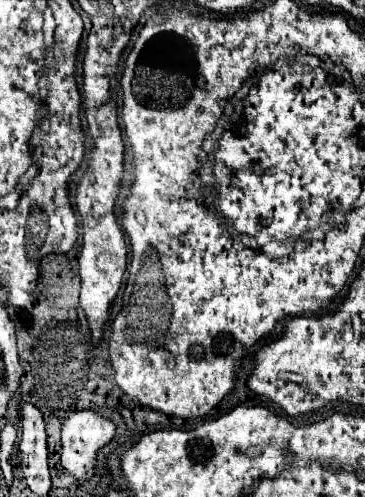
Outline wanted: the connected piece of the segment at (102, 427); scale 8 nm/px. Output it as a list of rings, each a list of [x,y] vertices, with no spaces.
[[[77,410],[73,414],[69,414],[63,422],[61,428],[61,450],[59,450],[59,460],[61,466],[71,472],[73,476],[77,476],[79,480],[87,480],[89,476],[93,476],[93,464],[95,464],[95,454],[101,446],[105,446],[111,438],[115,436],[115,424],[101,416],[95,410]]]

